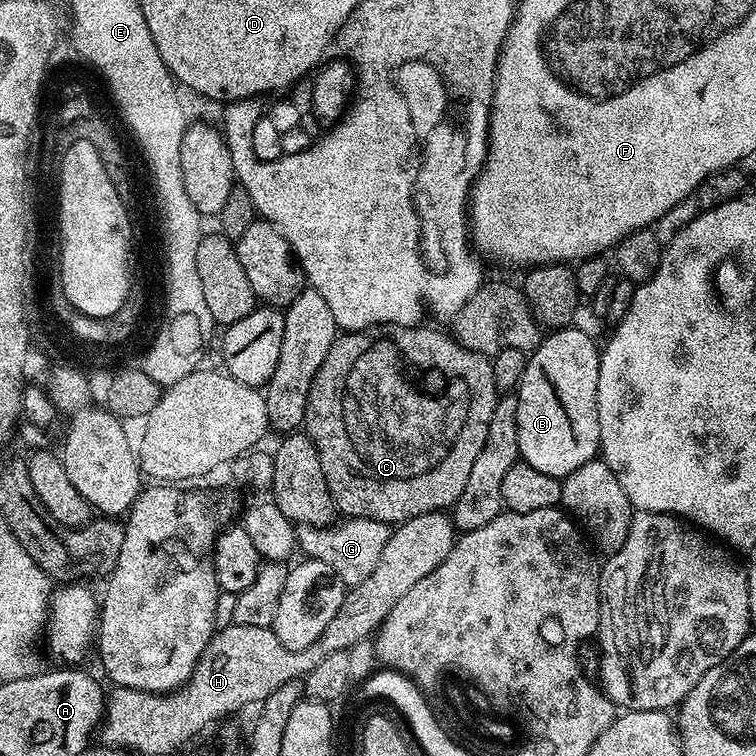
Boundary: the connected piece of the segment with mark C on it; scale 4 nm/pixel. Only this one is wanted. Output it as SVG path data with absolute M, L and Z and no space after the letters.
M379 324L357 332L344 332L337 335L335 342L330 346L326 362L318 366L318 374L314 374L314 382L310 386L310 398L306 402L302 428L318 450L318 458L326 474L326 486L330 486L337 513L348 518L361 516L395 526L410 518L418 518L418 514L451 510L462 498L462 490L466 490L466 482L470 482L470 469L474 467L478 454L482 454L486 446L486 430L490 430L490 418L494 418L498 393L494 386L491 359L480 352L463 348L447 331L439 332L436 328L439 327Z

